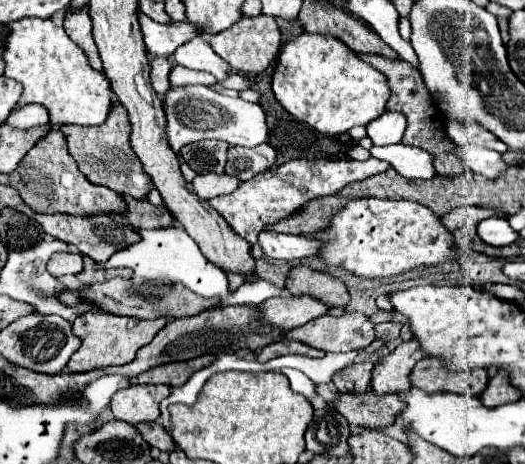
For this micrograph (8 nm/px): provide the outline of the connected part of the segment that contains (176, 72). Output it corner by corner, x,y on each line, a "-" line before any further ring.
181,64
173,66
171,68
171,74
169,74
169,82
171,86
175,88
185,88
185,86
209,86
209,88
215,88
217,86
217,80
207,74
207,72
199,72
199,70
191,70
191,68
185,68

